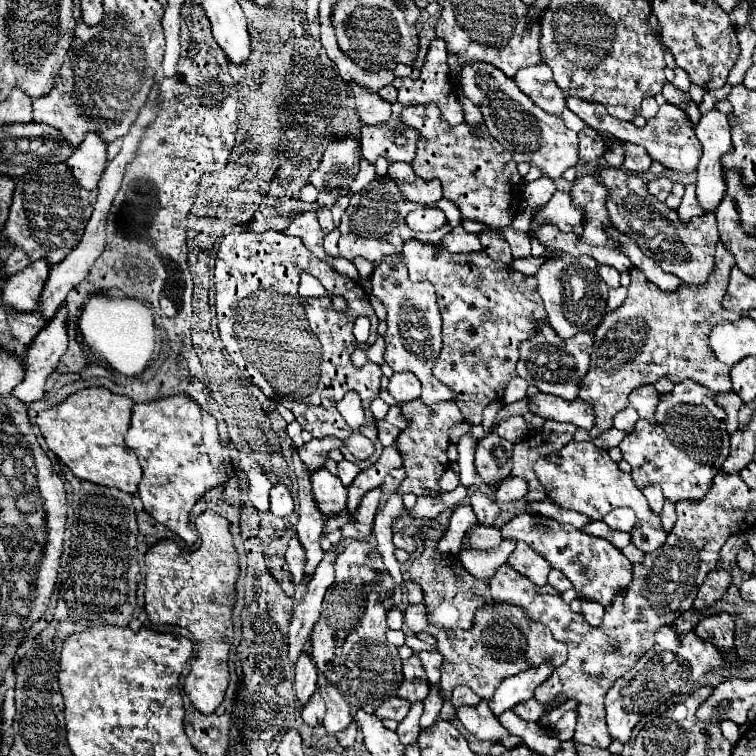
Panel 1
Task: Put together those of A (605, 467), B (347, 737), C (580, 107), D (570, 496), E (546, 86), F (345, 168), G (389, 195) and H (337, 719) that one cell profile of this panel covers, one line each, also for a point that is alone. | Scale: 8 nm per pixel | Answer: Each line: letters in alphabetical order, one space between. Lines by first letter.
A D
B
C
E
F
G
H

